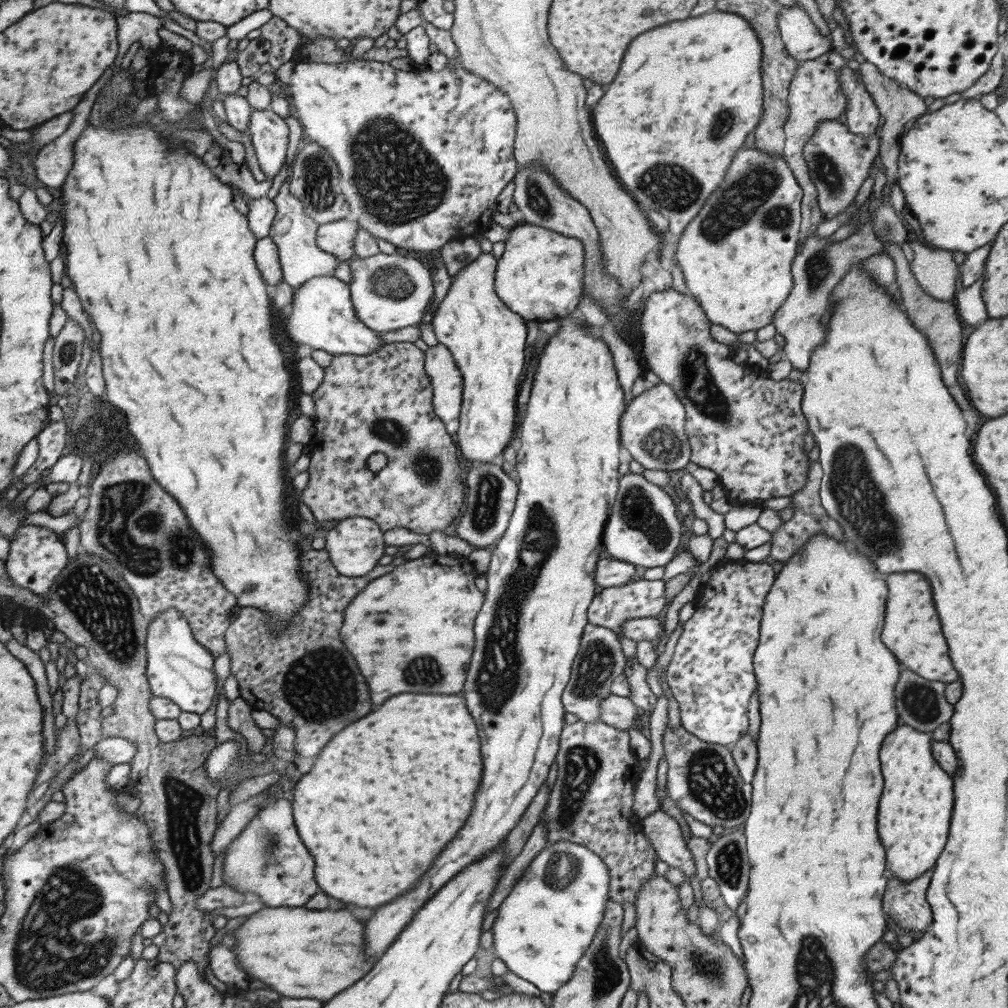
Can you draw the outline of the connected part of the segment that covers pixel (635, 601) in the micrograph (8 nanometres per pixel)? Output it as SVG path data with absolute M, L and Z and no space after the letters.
M645 580L627 582L625 585L603 588L595 594L586 610L586 621L589 624L611 629L617 636L624 654L625 660L635 657L635 640L629 640L620 634L620 624L629 619L655 618L665 602L664 582L660 580Z

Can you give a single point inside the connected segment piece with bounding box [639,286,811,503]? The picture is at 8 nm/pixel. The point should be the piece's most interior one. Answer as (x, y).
(748, 429)

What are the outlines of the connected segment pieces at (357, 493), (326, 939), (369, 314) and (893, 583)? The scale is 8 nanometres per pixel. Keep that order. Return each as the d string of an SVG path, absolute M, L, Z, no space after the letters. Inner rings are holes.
M392 342L381 345L372 353L364 355L332 355L331 362L323 370L323 376L319 386L310 396L313 400L312 426L313 435L306 444L306 451L309 453L310 461L307 468L309 481L301 492L301 502L309 508L316 520L315 526L321 521L339 520L350 516L368 518L383 531L395 527L407 528L415 534L431 534L433 530L445 530L457 516L459 507L463 504L463 484L459 475L459 464L457 463L457 448L451 441L451 436L445 432L443 424L435 413L431 404L432 390L431 383L424 371L424 352L410 342ZM381 453L387 458L386 464L377 472L367 469L365 461L371 454Z
M263 907L258 912L245 917L243 924L241 924L237 930L232 930L232 932L233 937L235 937L235 944L233 945L232 952L235 956L237 965L239 965L238 968L247 973L249 978L260 980L263 984L266 984L269 988L277 992L277 994L281 994L283 997L315 998L323 1003L329 1000L332 996L335 996L339 990L345 990L347 986L351 986L353 982L357 982L357 980L365 976L365 974L371 970L371 966L373 966L375 961L378 959L377 956L371 956L371 960L367 962L367 958L363 956L363 952L361 952L361 950L363 950L363 948L361 948L361 944L363 944L363 936L361 936L363 926L361 926L361 922L357 922L357 920L355 920L347 910L339 910L339 912L313 910L313 912L311 912L311 910L305 910L304 907Z
M379 252L367 258L359 257L356 260L351 260L348 266L351 276L348 289L354 315L369 330L382 333L413 326L420 322L423 312L428 310L430 301L434 296L434 288L429 275L430 270L424 268L417 259L400 256L398 253L384 254Z
M905 572L887 575L887 604L885 604L885 622L881 630L881 642L895 654L899 664L915 672L925 680L950 683L957 681L958 674L951 668L947 658L947 644L939 630L939 618L931 602L931 589L922 574Z

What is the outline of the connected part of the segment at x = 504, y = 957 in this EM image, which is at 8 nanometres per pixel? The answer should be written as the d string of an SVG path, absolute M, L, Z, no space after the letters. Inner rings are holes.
M558 840L546 844L527 865L518 881L511 887L491 926L493 943L491 950L496 958L503 961L507 971L531 982L541 992L554 993L559 986L571 978L577 960L591 944L595 930L609 902L607 867L603 861L586 846L574 842Z

